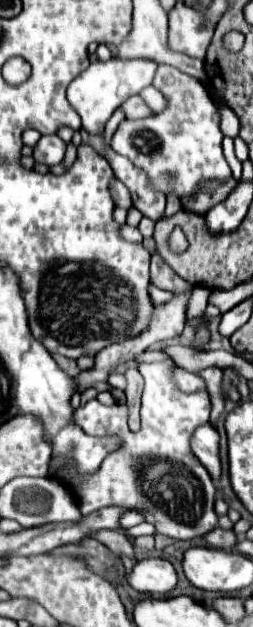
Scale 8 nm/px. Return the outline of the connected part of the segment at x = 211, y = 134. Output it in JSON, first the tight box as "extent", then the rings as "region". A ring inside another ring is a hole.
{"extent":[111,65,231,197],"region":[[[159,65],[153,85],[169,99],[169,107],[145,119],[123,119],[111,137],[111,149],[145,169],[153,187],[161,193],[173,189],[177,197],[183,197],[195,193],[201,179],[229,179],[231,169],[221,151],[223,133],[219,129],[219,115],[201,81],[171,65]],[[169,175],[173,175],[173,179],[169,179]]]}

